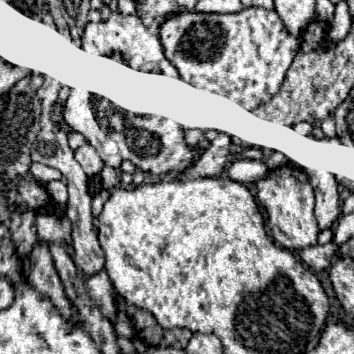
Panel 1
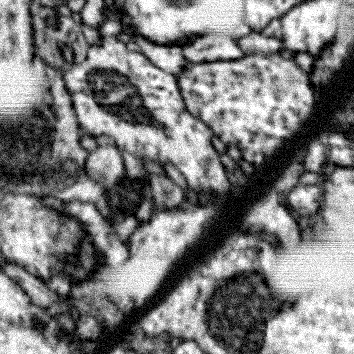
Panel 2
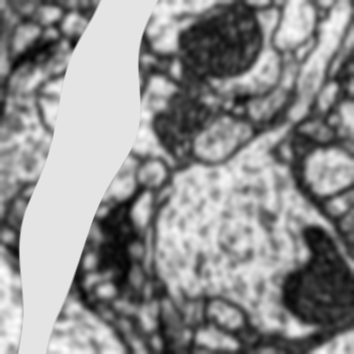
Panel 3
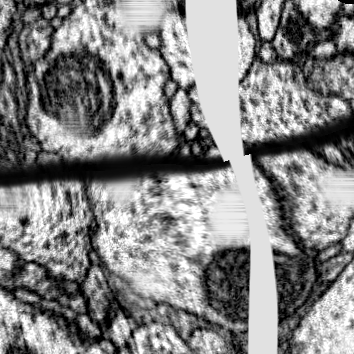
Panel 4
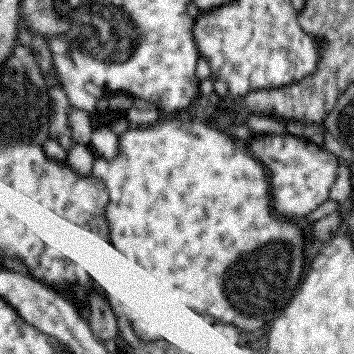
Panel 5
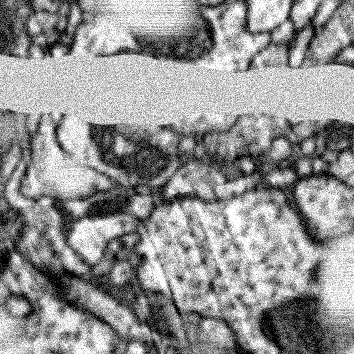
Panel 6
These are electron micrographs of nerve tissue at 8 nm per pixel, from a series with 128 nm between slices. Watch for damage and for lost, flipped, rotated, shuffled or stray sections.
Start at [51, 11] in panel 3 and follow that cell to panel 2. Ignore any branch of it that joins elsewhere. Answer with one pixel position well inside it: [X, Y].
[94, 14]

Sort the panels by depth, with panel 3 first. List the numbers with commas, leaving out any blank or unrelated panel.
3, 6, 1, 2, 5, 4

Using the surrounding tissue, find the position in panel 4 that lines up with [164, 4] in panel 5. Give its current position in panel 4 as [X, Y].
[137, 57]

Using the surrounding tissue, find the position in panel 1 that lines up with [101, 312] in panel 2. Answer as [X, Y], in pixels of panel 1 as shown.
[77, 287]

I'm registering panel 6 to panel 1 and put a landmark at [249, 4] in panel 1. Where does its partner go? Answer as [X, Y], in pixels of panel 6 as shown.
[229, 1]

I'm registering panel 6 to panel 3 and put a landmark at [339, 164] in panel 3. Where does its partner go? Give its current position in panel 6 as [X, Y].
[340, 196]

